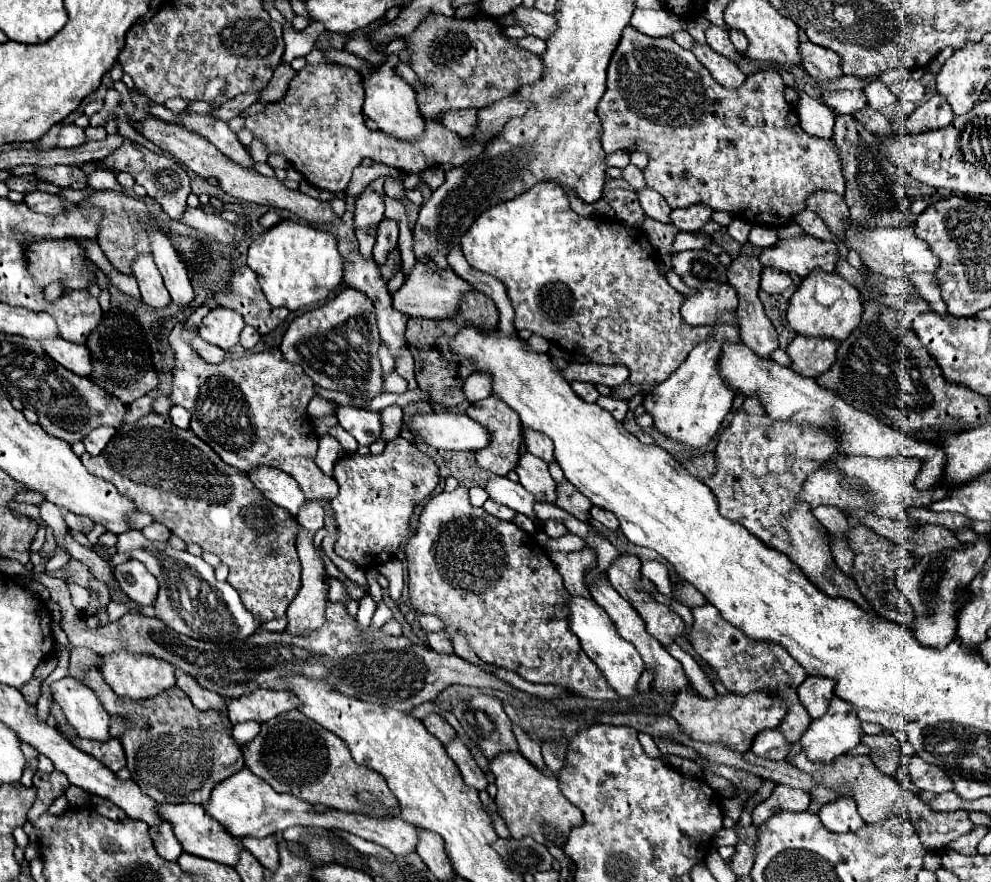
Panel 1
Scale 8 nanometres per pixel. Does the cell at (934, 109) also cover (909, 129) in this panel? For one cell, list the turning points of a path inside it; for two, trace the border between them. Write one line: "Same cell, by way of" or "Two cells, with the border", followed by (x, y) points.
Same cell, by way of (923, 120)

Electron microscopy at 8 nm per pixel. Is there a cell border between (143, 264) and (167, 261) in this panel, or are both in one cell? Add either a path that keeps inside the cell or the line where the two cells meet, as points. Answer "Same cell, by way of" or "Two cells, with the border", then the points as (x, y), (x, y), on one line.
Two cells, with the border (149, 252), (153, 255), (154, 261), (164, 278), (164, 283), (169, 291), (171, 300)

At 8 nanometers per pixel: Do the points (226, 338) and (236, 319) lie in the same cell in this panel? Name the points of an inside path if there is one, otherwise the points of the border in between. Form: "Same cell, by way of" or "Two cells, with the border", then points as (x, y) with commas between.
Same cell, by way of (234, 329)

